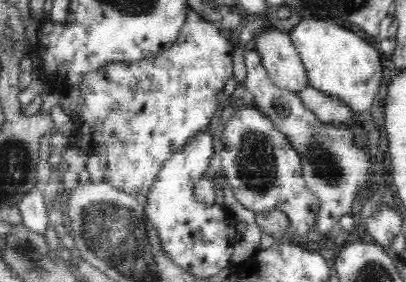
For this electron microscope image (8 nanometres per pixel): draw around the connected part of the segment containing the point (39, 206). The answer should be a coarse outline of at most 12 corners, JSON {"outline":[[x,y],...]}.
{"outline":[[28,190],[18,202],[26,228],[44,234],[50,226],[43,190]]}

